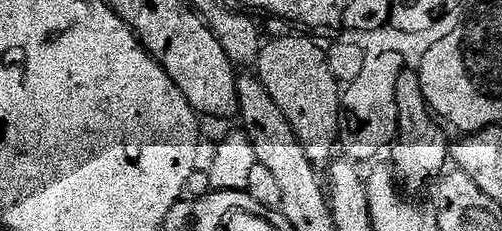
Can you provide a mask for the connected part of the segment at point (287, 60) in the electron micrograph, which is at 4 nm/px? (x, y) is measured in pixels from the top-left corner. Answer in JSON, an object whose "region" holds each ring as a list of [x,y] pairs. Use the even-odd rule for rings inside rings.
{"region":[[[290,34],[284,42],[278,42],[273,38],[269,39],[258,56],[256,75],[264,88],[268,90],[268,94],[272,95],[276,106],[280,107],[289,125],[292,126],[297,140],[305,146],[305,153],[308,155],[309,161],[315,168],[322,170],[333,161],[334,148],[336,152],[342,90],[338,80],[332,74],[331,67],[327,64],[325,49],[311,37],[304,34],[299,35]]]}

